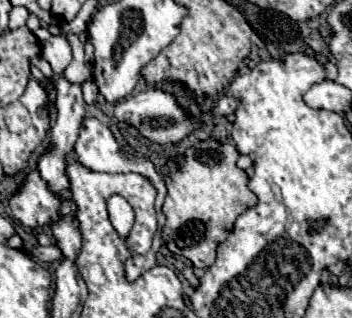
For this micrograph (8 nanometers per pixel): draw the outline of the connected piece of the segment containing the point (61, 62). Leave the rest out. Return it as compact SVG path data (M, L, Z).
M60 34L60 36L52 36L46 42L42 42L42 58L46 58L54 70L54 78L62 76L64 68L70 64L72 60L72 50L68 40Z

